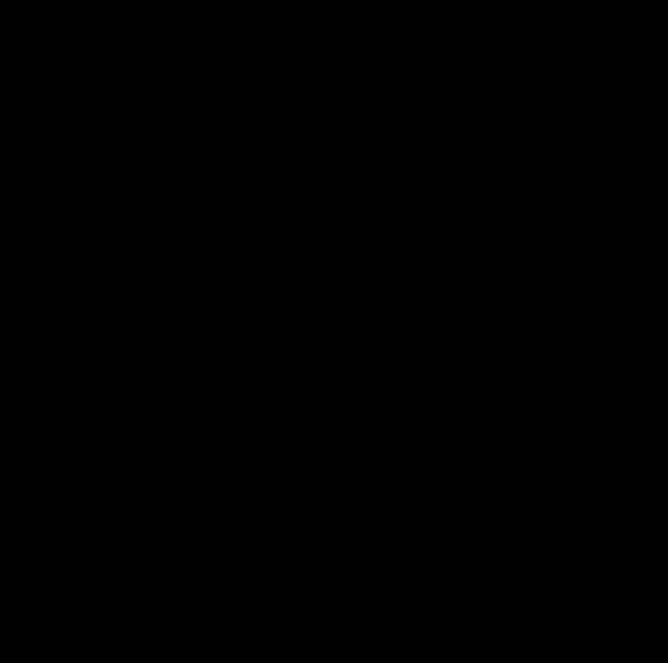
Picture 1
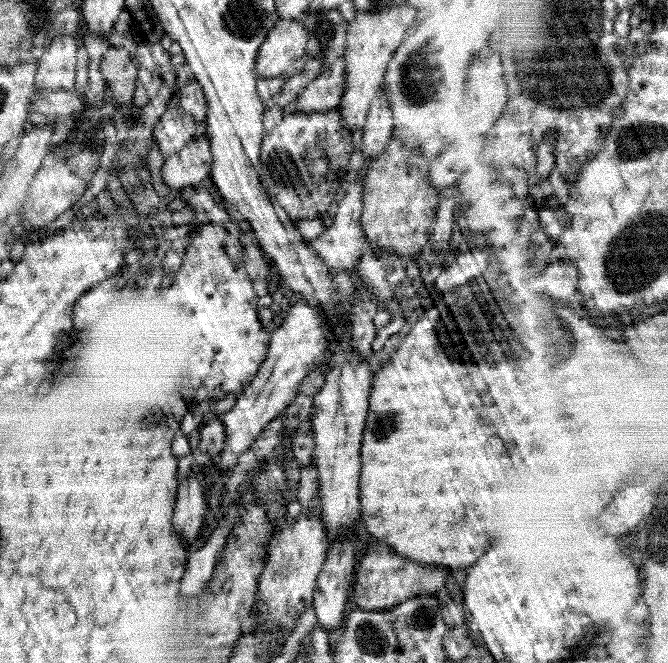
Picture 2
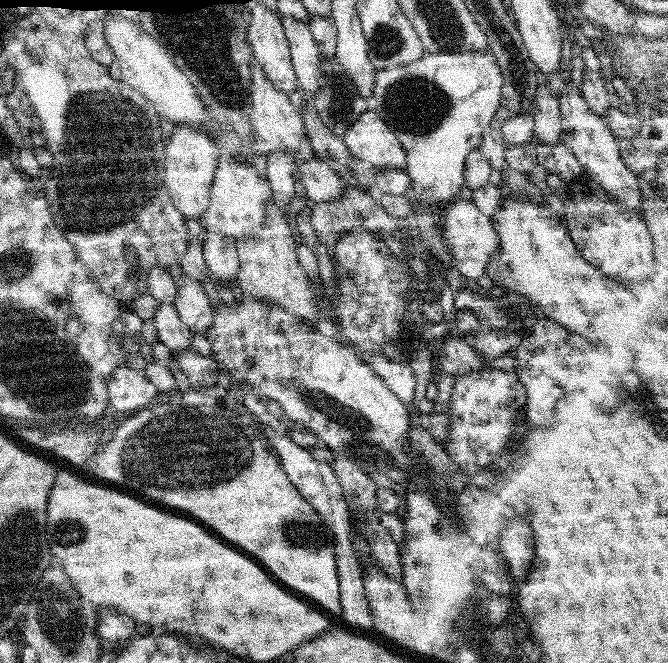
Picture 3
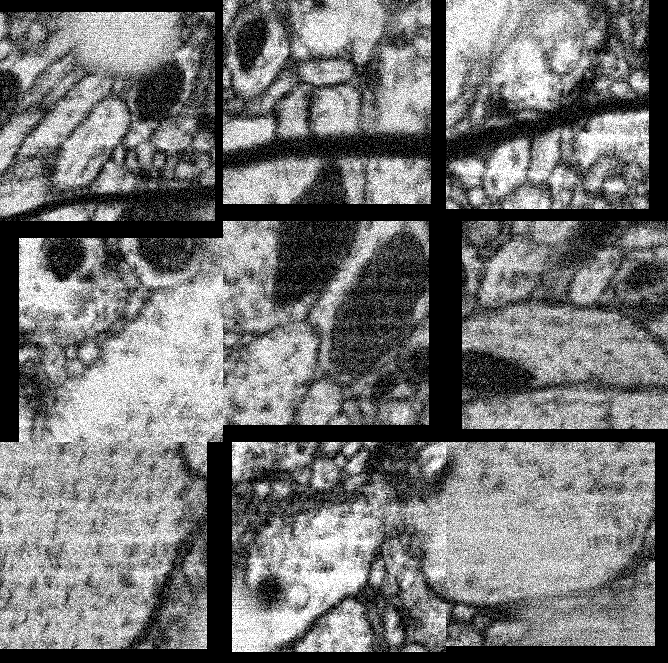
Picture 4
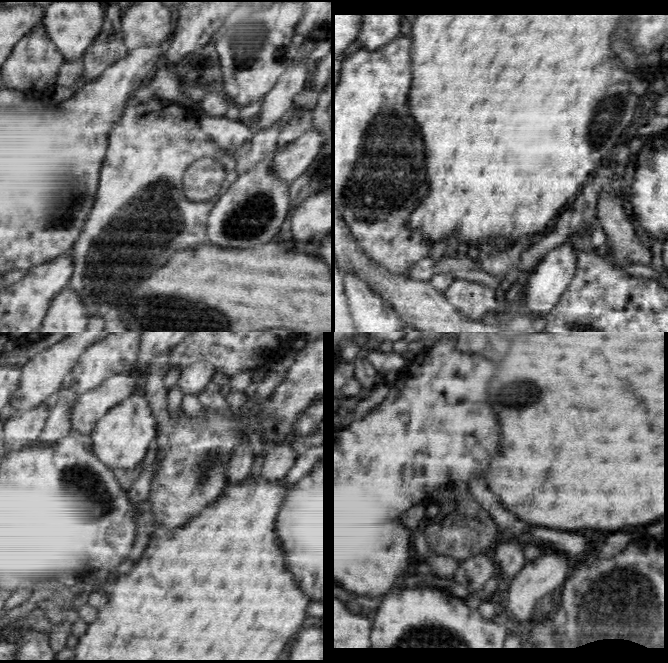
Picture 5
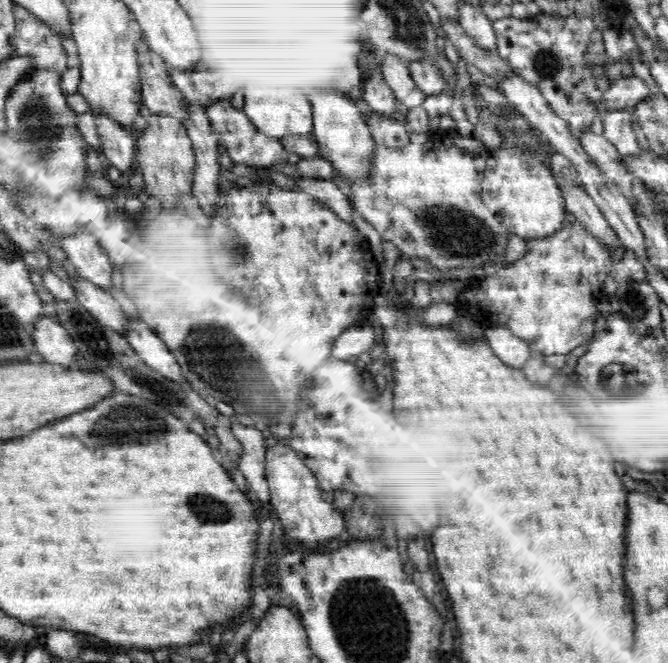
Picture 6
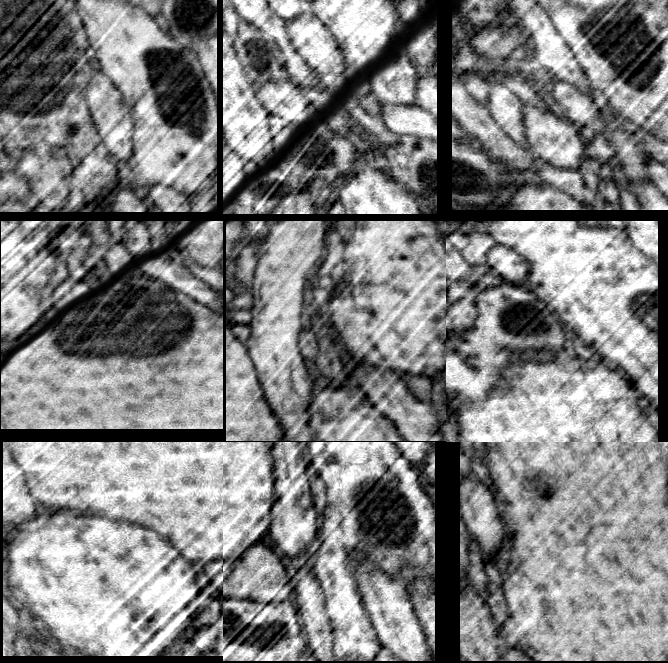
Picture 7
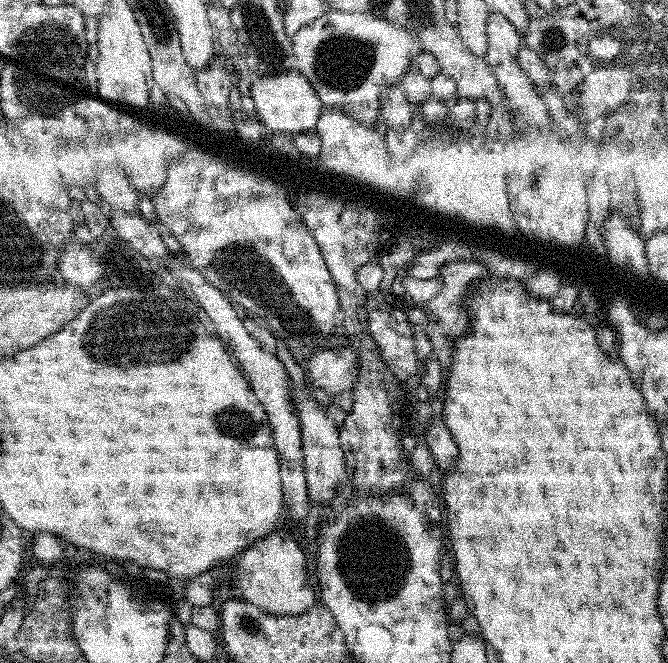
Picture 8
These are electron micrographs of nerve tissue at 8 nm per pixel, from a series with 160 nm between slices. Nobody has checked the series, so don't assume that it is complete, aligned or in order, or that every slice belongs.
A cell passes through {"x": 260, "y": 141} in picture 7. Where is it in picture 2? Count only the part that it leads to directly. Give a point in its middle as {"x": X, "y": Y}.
{"x": 371, "y": 39}

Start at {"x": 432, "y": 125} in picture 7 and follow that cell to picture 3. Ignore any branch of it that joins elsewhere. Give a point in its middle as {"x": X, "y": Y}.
{"x": 472, "y": 237}

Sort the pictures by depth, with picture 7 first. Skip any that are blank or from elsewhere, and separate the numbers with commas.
7, 2, 3, 8, 6, 4, 5

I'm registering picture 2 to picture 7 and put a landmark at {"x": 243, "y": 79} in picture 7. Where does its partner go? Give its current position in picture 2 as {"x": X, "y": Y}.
{"x": 339, "y": 77}

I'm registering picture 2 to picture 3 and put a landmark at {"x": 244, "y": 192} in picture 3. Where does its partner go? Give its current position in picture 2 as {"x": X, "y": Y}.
{"x": 428, "y": 83}

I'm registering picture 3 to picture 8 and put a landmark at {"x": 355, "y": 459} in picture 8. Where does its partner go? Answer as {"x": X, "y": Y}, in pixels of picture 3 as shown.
{"x": 406, "y": 568}

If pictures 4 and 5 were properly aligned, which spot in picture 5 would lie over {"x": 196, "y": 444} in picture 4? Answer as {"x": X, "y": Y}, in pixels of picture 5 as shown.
{"x": 606, "y": 58}

